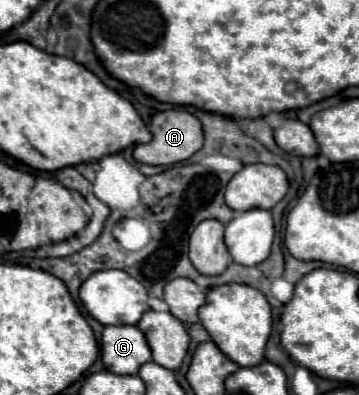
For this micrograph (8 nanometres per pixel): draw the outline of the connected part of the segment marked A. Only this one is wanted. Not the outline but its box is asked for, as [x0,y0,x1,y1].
[133,110,203,164]

